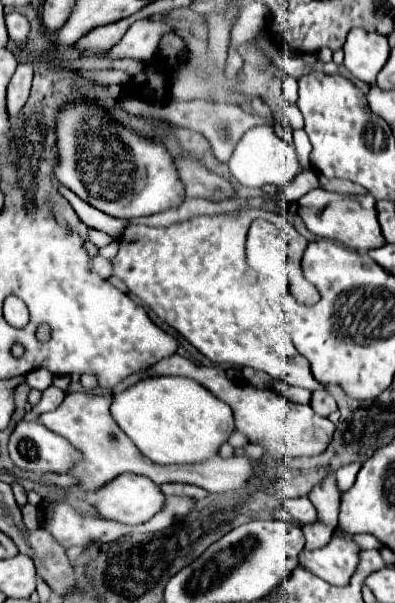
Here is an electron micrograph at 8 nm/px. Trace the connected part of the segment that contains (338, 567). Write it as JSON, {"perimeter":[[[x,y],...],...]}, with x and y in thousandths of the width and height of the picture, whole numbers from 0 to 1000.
{"perimeter":[[[838,892],[838,899],[813,912],[767,912],[767,919],[757,919],[757,932],[833,968],[873,972],[899,949],[904,915],[904,902],[868,892]]]}

